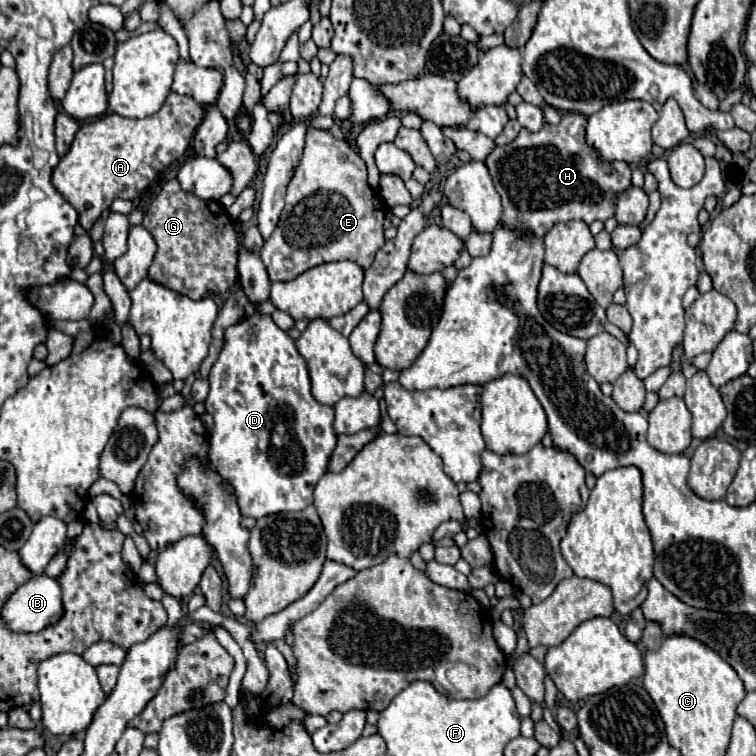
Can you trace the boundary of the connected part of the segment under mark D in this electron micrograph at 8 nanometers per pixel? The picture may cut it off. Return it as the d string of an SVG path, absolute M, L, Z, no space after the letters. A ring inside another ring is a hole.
M254 313L252 317L244 317L242 321L238 321L236 325L230 325L226 331L224 331L224 345L222 345L222 351L210 371L210 377L208 377L208 383L210 383L210 393L204 401L208 413L214 417L214 429L210 433L210 463L216 467L216 471L220 473L220 477L234 489L234 495L240 503L240 511L242 515L246 517L254 517L254 519L260 519L264 515L270 515L270 513L282 513L282 511L302 511L306 505L312 503L312 491L314 491L314 485L318 483L318 479L326 473L326 465L328 465L328 457L332 453L332 449L336 447L336 433L332 431L332 421L334 421L334 409L332 407L326 407L326 405L320 405L312 393L310 393L310 377L308 377L308 369L306 369L306 363L302 359L302 355L298 353L294 341L290 339L290 335L286 331L282 331L270 315L262 315L262 313ZM280 363L280 365L294 365L298 369L298 389L294 387L276 387L274 379L272 379L272 369L274 365Z

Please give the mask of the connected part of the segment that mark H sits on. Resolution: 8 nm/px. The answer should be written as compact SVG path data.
M570 111L562 113L558 125L546 123L540 131L522 129L512 143L492 149L484 163L502 197L504 227L544 237L560 221L580 219L590 225L596 219L606 221L614 217L620 191L632 185L630 167L622 161L604 161L586 145L584 129L586 117Z

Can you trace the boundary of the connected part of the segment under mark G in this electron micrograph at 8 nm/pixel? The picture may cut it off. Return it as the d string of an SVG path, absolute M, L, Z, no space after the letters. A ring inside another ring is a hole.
M176 179L168 181L150 209L144 213L144 227L154 237L158 251L148 277L190 299L206 295L222 295L236 281L238 239L232 221L218 201L198 201L192 193L184 193Z

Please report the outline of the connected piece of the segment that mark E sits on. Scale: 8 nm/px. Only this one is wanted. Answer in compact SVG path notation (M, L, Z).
M308 127L304 155L288 185L286 207L274 233L260 249L262 263L272 281L292 281L316 265L346 259L358 263L362 269L372 265L376 251L384 245L382 223L386 205L382 197L370 189L366 179L364 161L344 139L340 141L328 131Z

